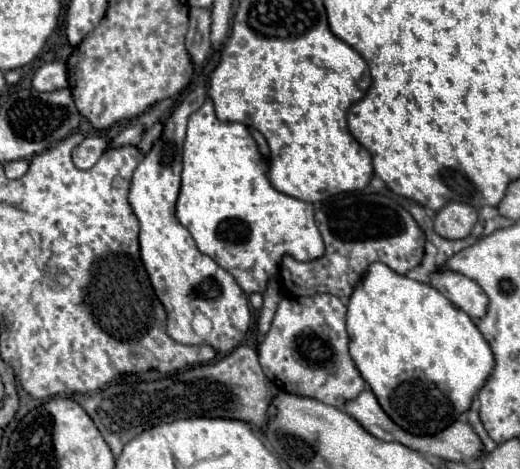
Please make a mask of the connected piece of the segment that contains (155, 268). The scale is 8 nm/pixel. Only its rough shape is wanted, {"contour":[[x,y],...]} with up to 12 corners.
{"contour":[[191,90],[137,166],[129,204],[167,332],[217,354],[249,296],[175,216]]}

